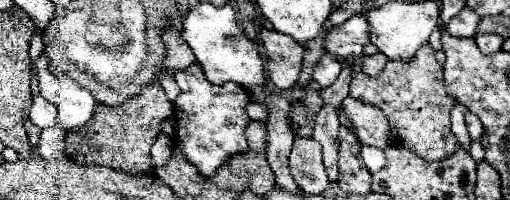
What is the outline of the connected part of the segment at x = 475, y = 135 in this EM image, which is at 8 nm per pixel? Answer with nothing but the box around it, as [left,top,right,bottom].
[465,112,483,141]

